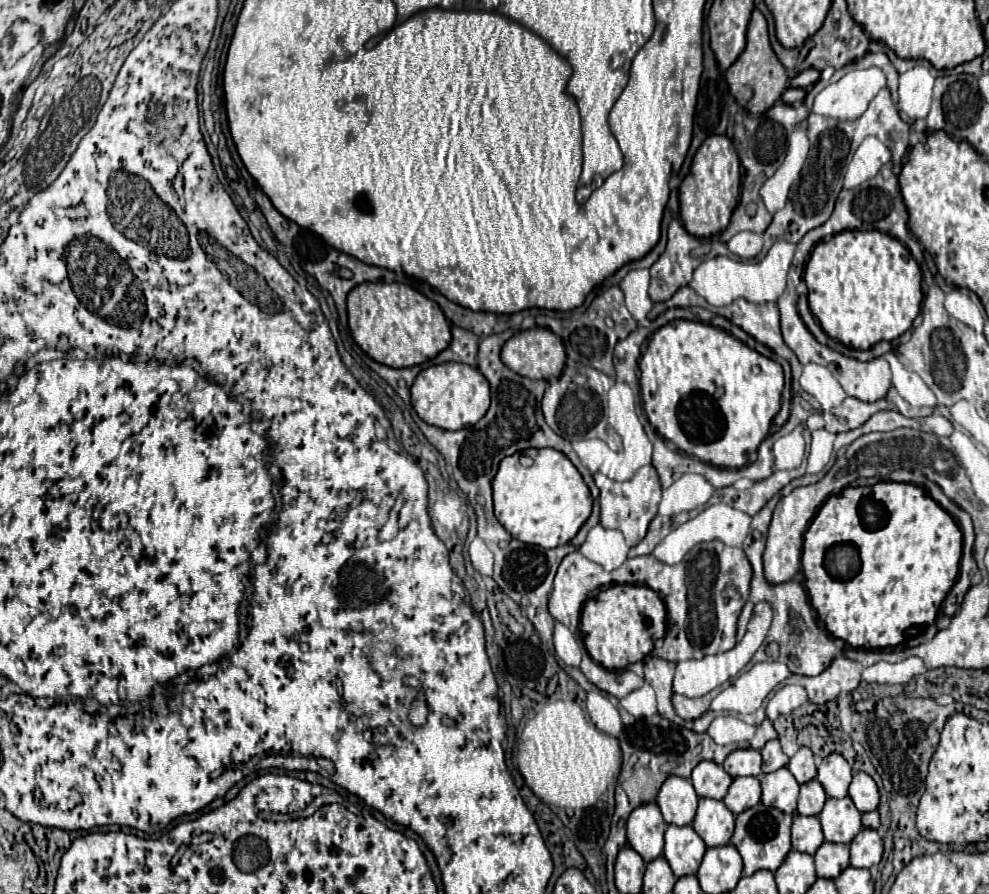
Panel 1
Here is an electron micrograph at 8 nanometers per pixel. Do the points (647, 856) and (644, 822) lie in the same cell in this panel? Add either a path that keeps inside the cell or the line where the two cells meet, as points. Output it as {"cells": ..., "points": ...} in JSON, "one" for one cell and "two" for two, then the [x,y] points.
{"cells":"one","points":[[635,838]]}

